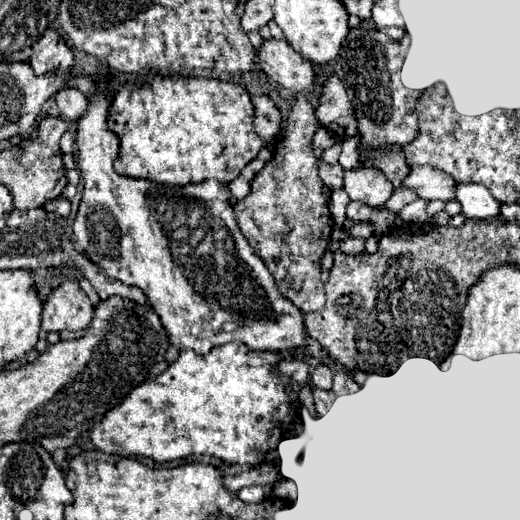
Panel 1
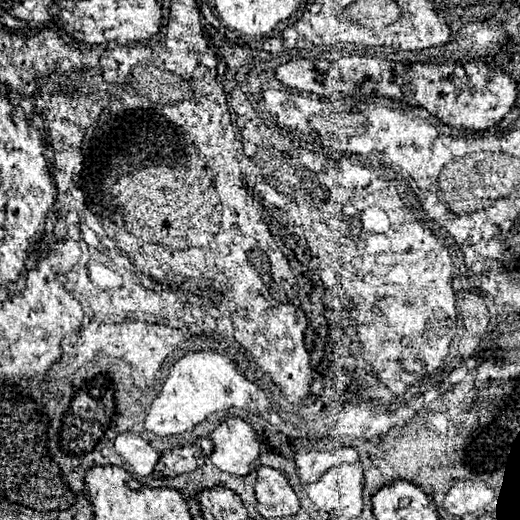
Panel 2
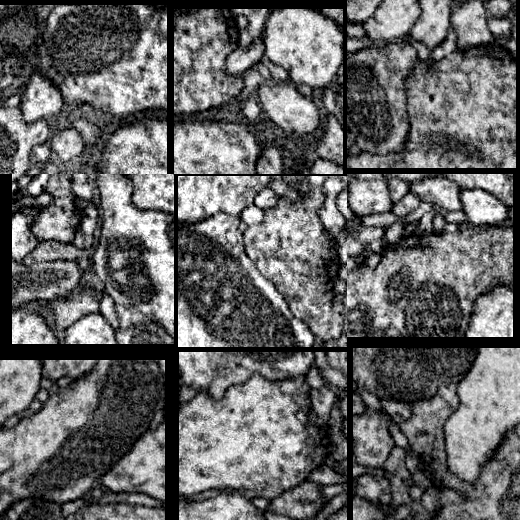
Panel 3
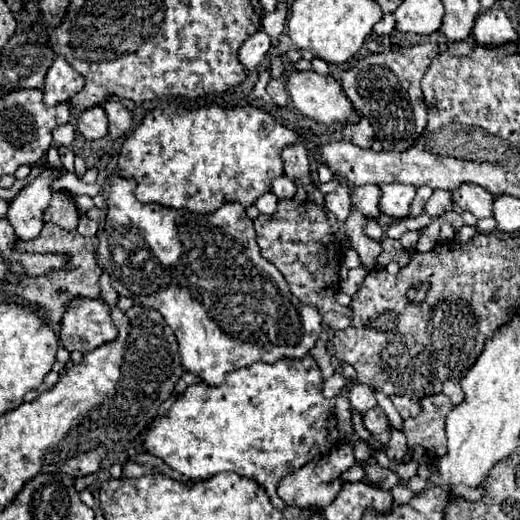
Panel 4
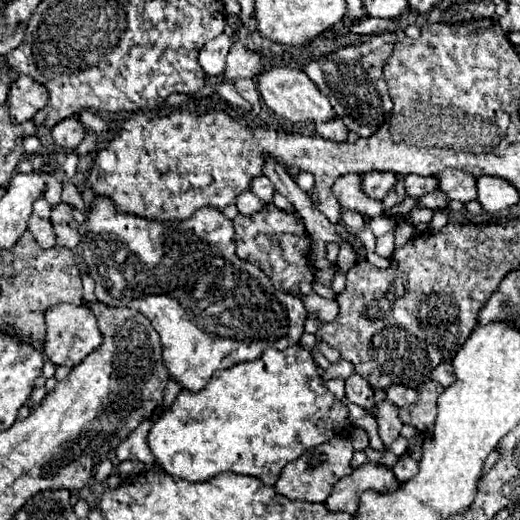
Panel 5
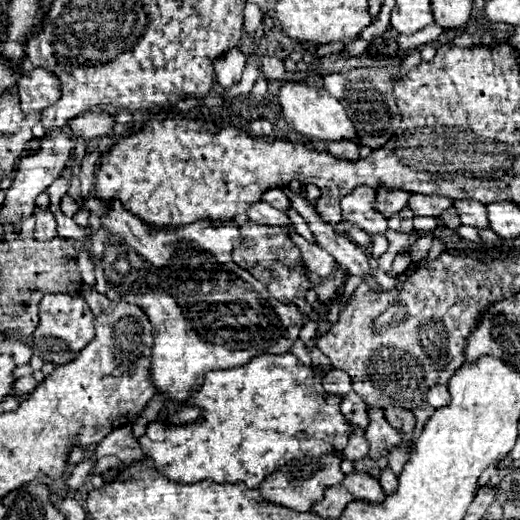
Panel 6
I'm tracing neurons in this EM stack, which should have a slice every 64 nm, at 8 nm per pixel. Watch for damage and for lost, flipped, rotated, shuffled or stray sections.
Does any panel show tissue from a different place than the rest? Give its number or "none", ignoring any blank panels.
2

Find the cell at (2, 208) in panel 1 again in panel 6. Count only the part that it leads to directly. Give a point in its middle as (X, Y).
(127, 42)

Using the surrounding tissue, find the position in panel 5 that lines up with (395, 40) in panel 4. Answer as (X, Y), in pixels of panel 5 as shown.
(358, 29)

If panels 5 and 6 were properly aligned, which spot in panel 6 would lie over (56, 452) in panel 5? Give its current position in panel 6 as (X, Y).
(42, 443)

